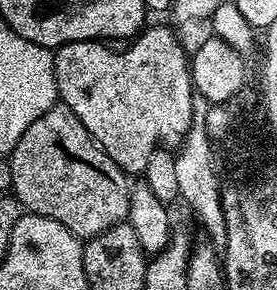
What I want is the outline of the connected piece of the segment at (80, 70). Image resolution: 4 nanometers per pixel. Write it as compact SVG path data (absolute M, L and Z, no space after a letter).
M151 27L139 32L134 36L133 42L125 49L123 53L109 53L105 49L102 41L73 41L66 43L64 47L54 48L55 57L55 80L57 81L57 89L59 90L59 99L62 106L68 107L77 117L77 121L81 121L81 125L85 125L85 129L89 129L89 133L94 137L95 142L99 144L100 149L105 152L128 176L135 177L135 174L146 172L149 157L153 157L153 153L160 148L175 149L189 133L191 122L193 121L193 105L196 94L191 86L191 64L189 62L188 52L183 52L183 47L179 44L179 39L167 27Z

